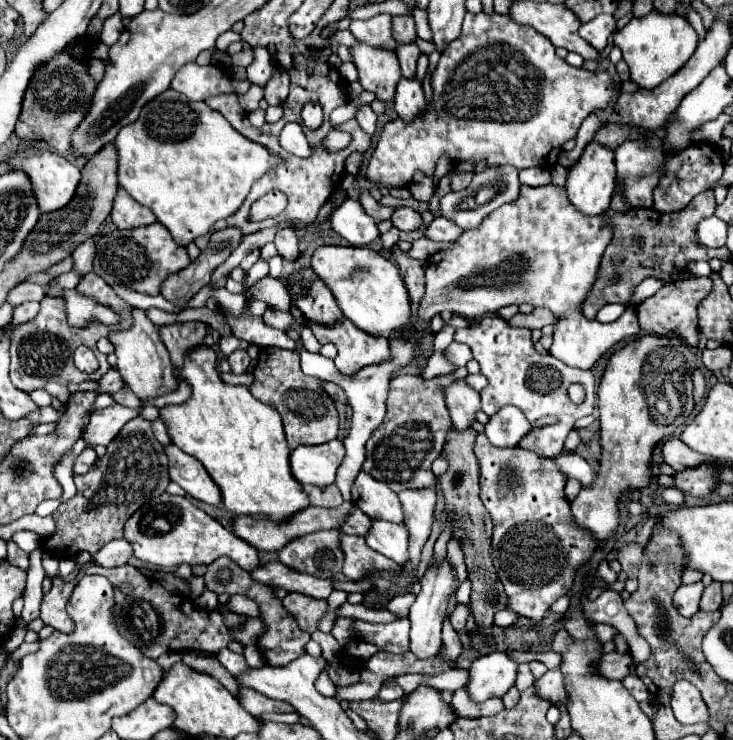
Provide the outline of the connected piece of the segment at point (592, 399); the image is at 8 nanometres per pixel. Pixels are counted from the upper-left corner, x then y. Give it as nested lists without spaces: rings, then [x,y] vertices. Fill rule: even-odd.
[[[487,315],[483,321],[473,329],[457,329],[455,341],[465,343],[473,351],[473,359],[481,365],[481,373],[487,377],[489,385],[481,391],[481,409],[487,415],[495,415],[503,405],[515,405],[519,407],[529,421],[535,421],[543,415],[557,415],[559,423],[551,427],[539,427],[531,429],[519,445],[525,449],[533,449],[539,455],[557,455],[563,449],[563,441],[573,429],[573,421],[579,417],[591,415],[597,401],[597,388],[595,386],[595,375],[591,371],[583,369],[573,369],[565,363],[561,363],[555,357],[545,357],[539,355],[533,347],[531,331],[523,327],[511,327],[507,325],[505,319],[497,315]],[[571,383],[581,383],[585,385],[587,397],[581,405],[575,405],[567,397],[567,387]]]

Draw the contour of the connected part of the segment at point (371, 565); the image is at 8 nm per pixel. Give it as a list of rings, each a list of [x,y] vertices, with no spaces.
[[[343,535],[343,575],[347,575],[351,581],[361,581],[363,577],[375,573],[375,571],[397,571],[399,565],[371,547],[367,547],[363,537]]]

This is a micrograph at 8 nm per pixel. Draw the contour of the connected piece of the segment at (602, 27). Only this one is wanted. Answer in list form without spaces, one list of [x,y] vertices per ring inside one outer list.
[[[599,15],[599,17],[591,19],[589,23],[583,23],[579,27],[579,35],[587,43],[591,43],[597,51],[601,51],[601,49],[605,49],[609,45],[609,37],[617,29],[615,23],[617,21],[615,21],[613,15]]]

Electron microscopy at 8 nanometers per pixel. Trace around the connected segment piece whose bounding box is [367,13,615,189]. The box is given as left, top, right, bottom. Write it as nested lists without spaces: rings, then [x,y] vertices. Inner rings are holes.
[[[467,13],[465,15],[465,21],[463,21],[463,31],[461,35],[451,41],[445,49],[445,53],[441,55],[441,61],[439,61],[439,67],[437,71],[433,73],[433,79],[431,79],[431,87],[433,87],[433,109],[427,109],[423,117],[411,121],[411,123],[405,123],[401,119],[395,119],[395,121],[389,121],[383,131],[381,131],[381,139],[377,143],[377,149],[369,161],[369,181],[377,187],[405,187],[409,185],[411,177],[415,171],[423,171],[427,175],[431,175],[435,171],[435,165],[437,165],[437,159],[439,155],[447,153],[453,161],[469,161],[473,159],[475,163],[479,161],[487,161],[489,165],[515,165],[517,169],[527,169],[527,167],[549,167],[549,165],[555,165],[557,163],[557,157],[561,153],[561,147],[565,141],[569,139],[575,139],[581,123],[591,115],[591,113],[597,113],[597,111],[603,111],[611,101],[613,101],[613,91],[615,91],[615,79],[607,73],[591,73],[583,67],[571,67],[569,63],[565,63],[563,59],[559,59],[555,55],[555,47],[551,45],[551,41],[547,41],[547,37],[543,37],[541,33],[537,33],[533,27],[529,25],[519,25],[515,21],[511,21],[511,17],[507,15],[485,15],[485,13],[479,13],[479,15],[471,15]]]

